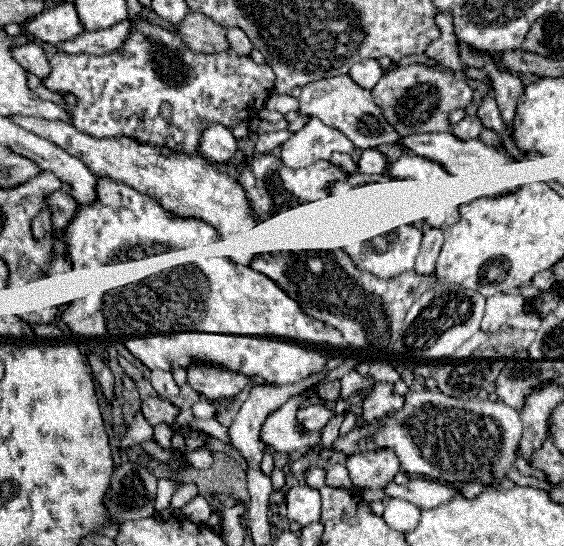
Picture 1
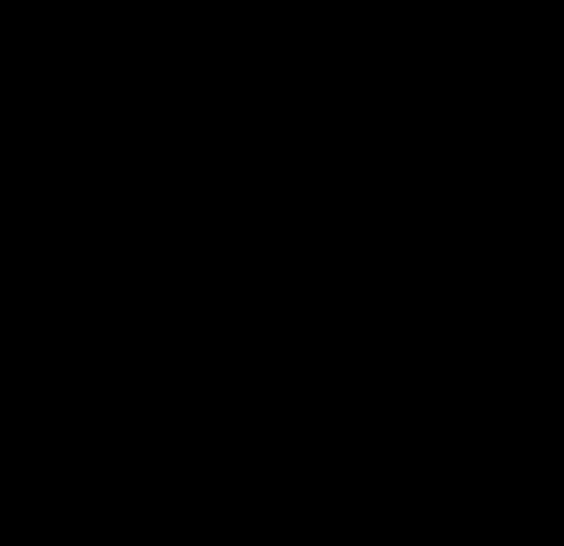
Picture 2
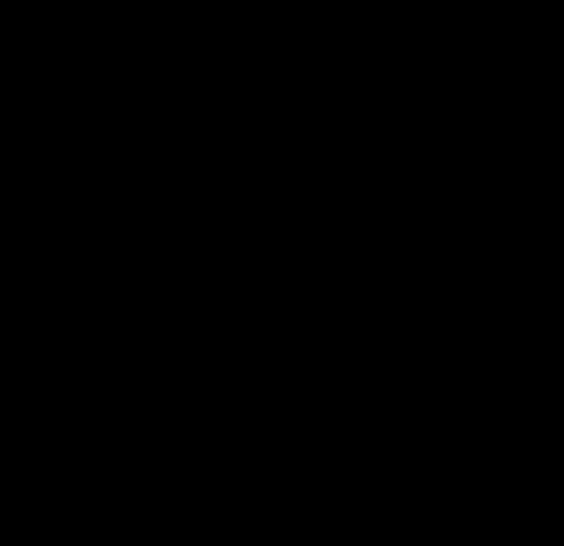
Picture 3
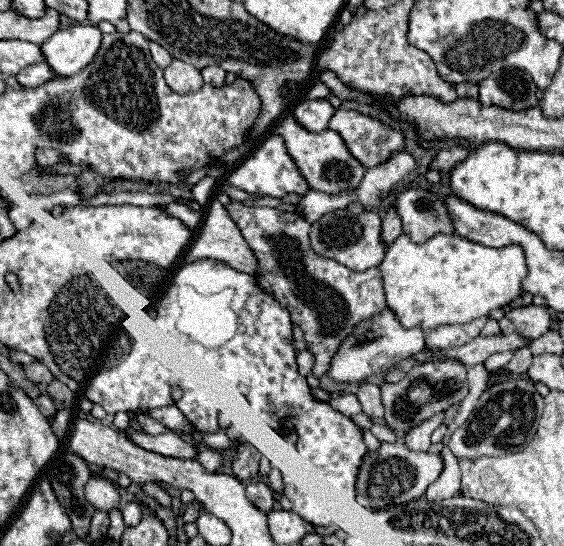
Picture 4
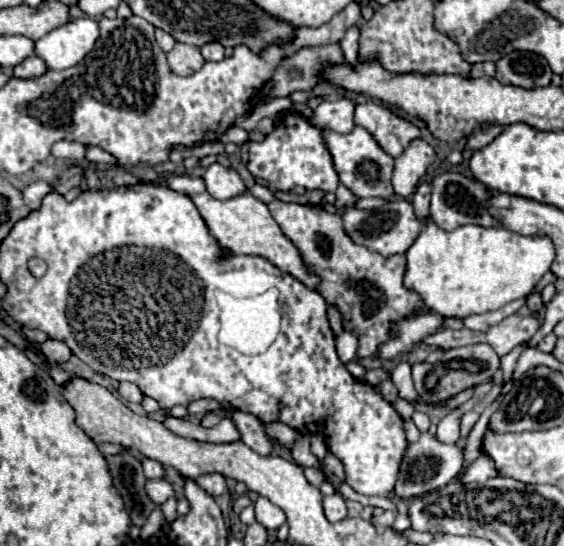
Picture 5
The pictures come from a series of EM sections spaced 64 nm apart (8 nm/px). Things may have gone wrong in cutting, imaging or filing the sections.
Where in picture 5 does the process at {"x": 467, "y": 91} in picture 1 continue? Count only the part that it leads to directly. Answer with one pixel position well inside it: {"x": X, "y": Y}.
{"x": 394, "y": 134}

